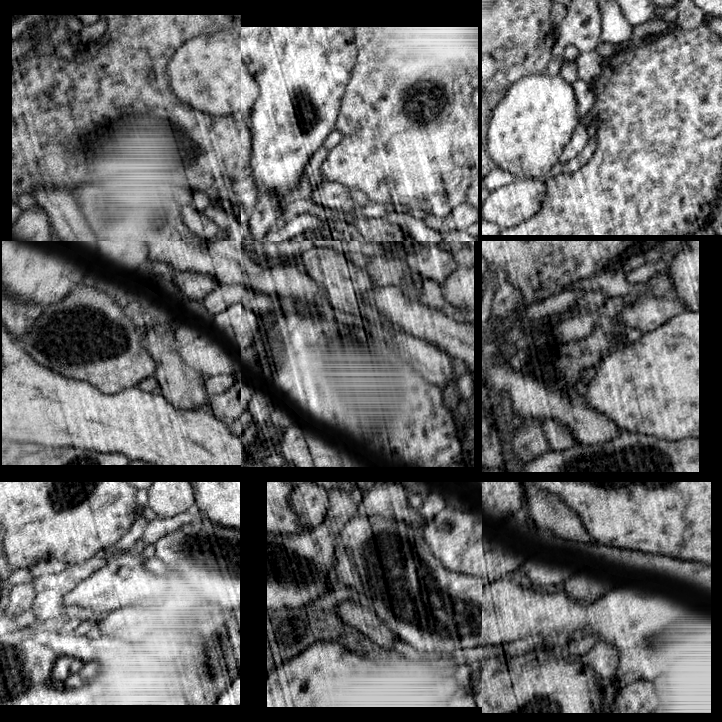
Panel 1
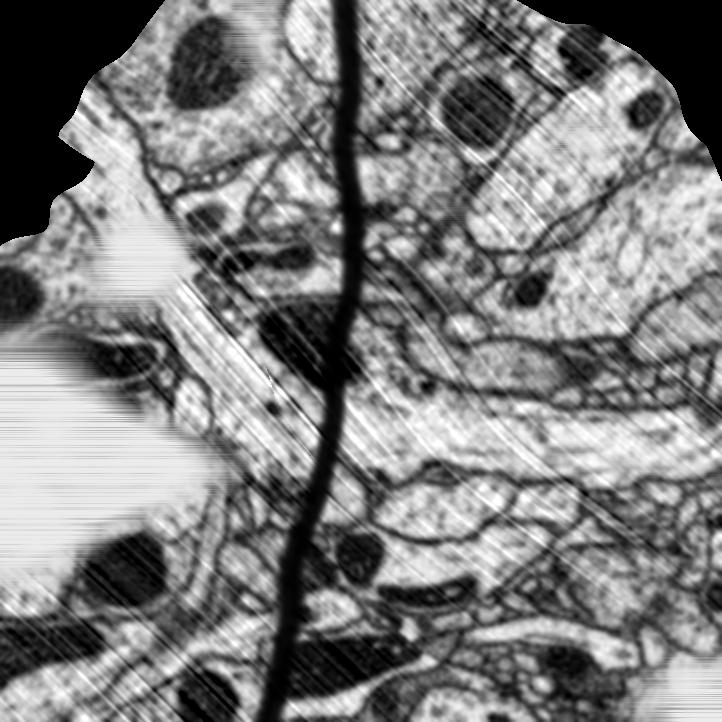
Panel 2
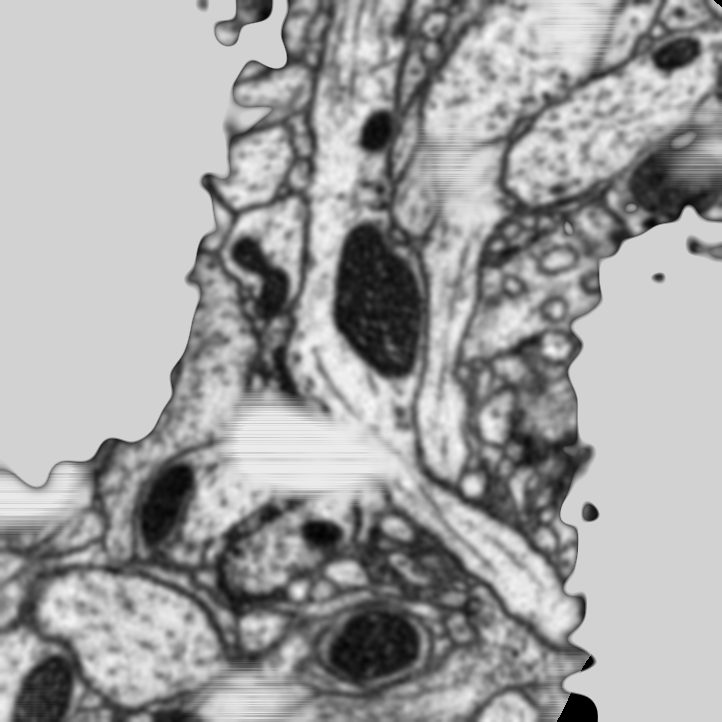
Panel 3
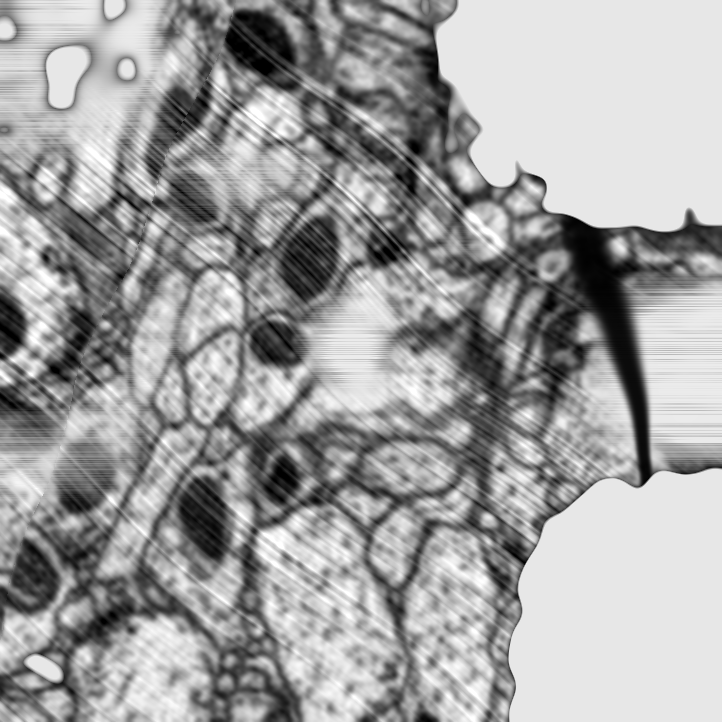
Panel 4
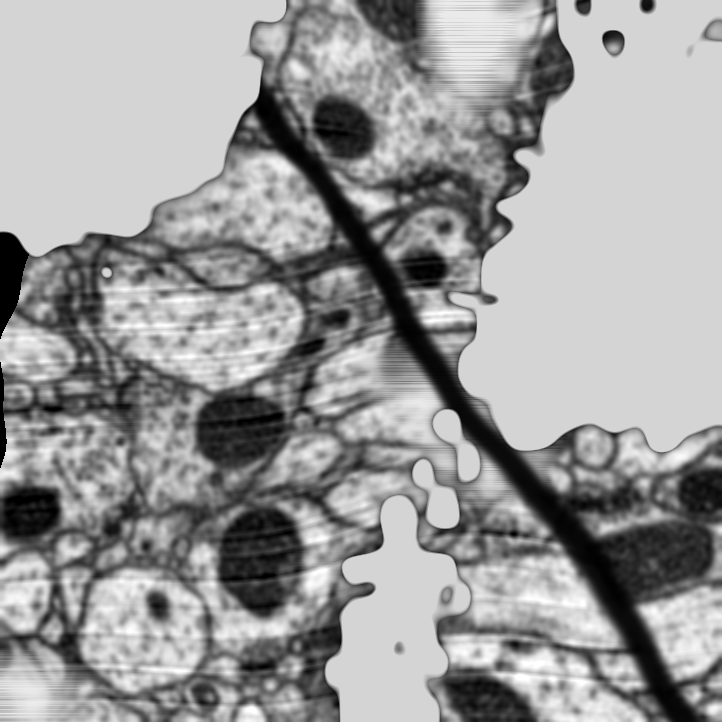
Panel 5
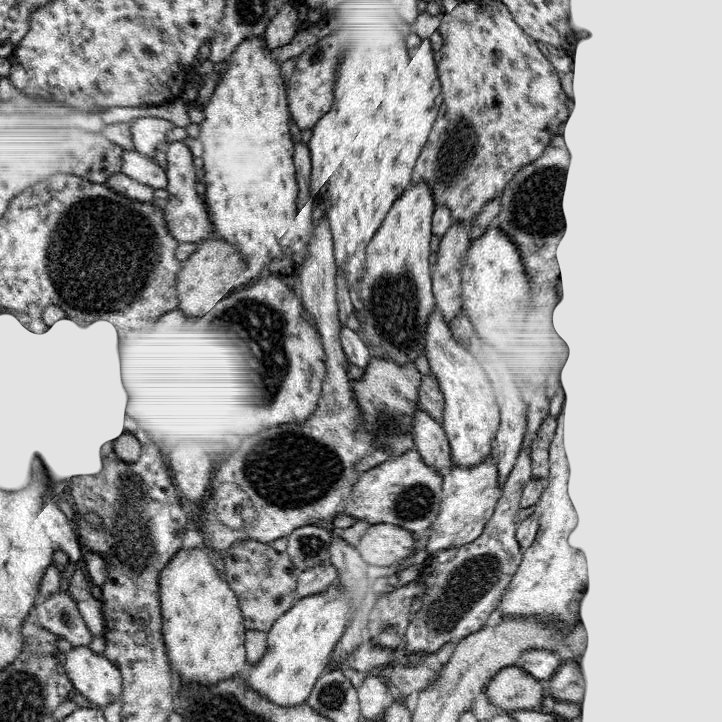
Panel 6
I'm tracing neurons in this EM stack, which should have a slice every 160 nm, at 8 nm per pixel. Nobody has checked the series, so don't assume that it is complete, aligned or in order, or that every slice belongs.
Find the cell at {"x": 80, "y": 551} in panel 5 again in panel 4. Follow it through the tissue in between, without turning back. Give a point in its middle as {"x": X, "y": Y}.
{"x": 56, "y": 703}

